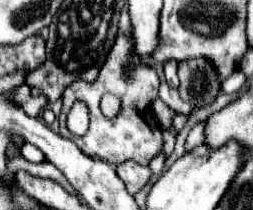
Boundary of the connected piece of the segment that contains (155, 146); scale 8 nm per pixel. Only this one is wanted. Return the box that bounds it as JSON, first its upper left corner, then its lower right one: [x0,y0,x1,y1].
[59,34,163,166]

